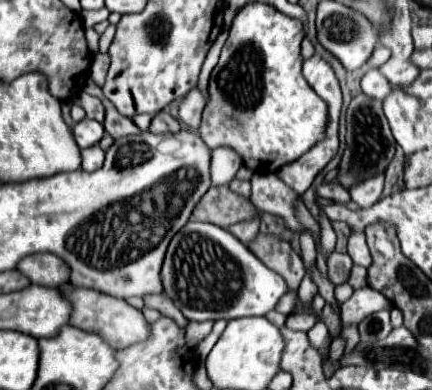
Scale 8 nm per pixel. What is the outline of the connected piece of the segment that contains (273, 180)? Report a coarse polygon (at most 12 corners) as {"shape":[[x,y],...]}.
{"shape":[[276,174],[252,176],[252,204],[282,216],[302,232],[294,216],[296,192]]}

